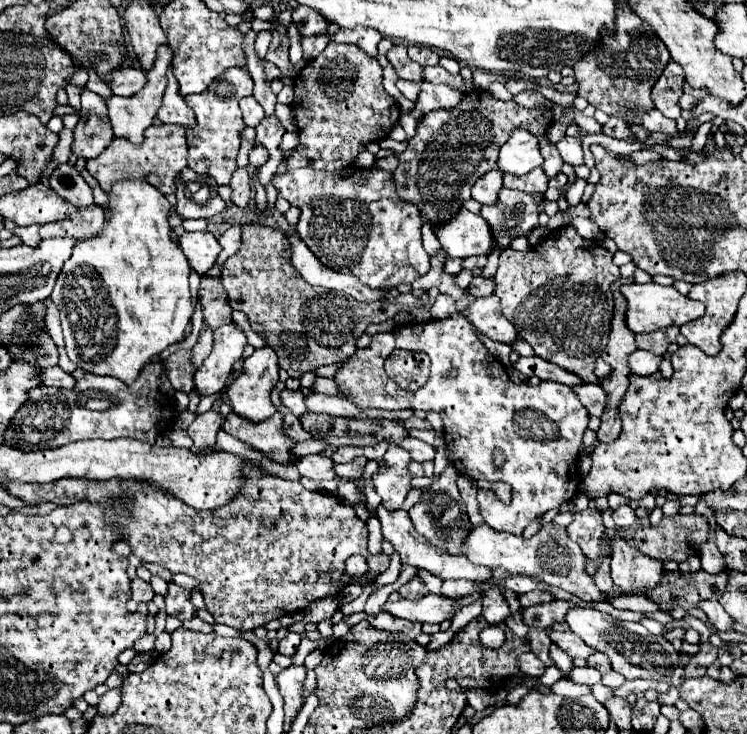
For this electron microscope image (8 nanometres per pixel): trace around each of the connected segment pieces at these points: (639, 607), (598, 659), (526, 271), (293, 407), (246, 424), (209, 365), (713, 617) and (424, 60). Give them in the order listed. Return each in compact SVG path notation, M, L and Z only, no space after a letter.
M619 595L619 597L609 599L609 603L615 609L629 609L629 611L639 611L639 613L659 611L659 605L645 595Z
M593 653L589 659L587 659L587 665L591 665L591 667L595 667L599 673L607 673L607 671L611 671L611 663L609 663L609 659L603 655L603 653Z
M571 225L563 227L555 233L551 233L537 249L531 251L513 251L507 249L499 255L499 269L495 275L495 295L501 299L501 311L503 315L515 325L515 331L519 333L519 339L527 341L535 355L541 359L547 359L577 377L583 379L583 383L597 383L597 377L593 373L595 359L601 355L601 351L607 345L611 317L613 317L613 293L611 283L617 281L619 267L613 265L611 253L597 245L595 241L583 239Z
M283 389L279 397L281 397L283 405L285 405L293 415L301 417L301 415L307 411L307 407L305 407L305 403L303 403L303 393L301 393L301 391L289 391L289 389Z
M229 413L223 425L223 431L243 441L249 449L261 451L263 455L271 457L277 463L291 461L289 449L293 447L293 441L287 439L287 435L281 431L283 419L279 413L275 413L269 421L263 423L251 423L235 413Z
M229 323L215 329L213 351L197 369L193 379L199 397L221 393L225 389L233 363L243 355L245 345L247 345L245 333L239 327Z
M701 601L699 609L703 609L703 613L707 615L707 619L719 629L719 631L729 631L731 627L731 617L727 615L727 611L719 605L719 601Z
M411 45L409 47L409 57L413 59L413 61L417 61L419 65L423 65L423 67L427 67L427 65L437 65L439 63L439 53L435 53L435 51L431 51L431 49L427 49L427 47L423 47L423 45Z

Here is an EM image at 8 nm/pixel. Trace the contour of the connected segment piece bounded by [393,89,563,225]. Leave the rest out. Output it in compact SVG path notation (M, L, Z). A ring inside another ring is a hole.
M473 89L471 93L463 95L463 101L455 109L437 109L425 115L425 119L417 127L417 135L409 141L407 149L399 155L399 167L395 169L393 177L397 183L397 193L401 199L411 201L419 207L419 211L429 219L429 223L447 223L451 217L463 207L465 199L471 199L471 187L479 177L483 177L487 171L491 171L497 165L497 155L501 145L509 139L513 129L529 129L529 133L535 133L539 137L539 149L545 159L543 169L549 173L549 177L555 177L561 173L563 159L559 157L559 151L555 145L547 139L547 129L553 123L551 109L537 107L537 109L523 109L515 101L499 101L485 89Z

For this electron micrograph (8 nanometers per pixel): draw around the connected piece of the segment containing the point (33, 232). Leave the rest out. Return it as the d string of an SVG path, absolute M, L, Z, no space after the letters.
M29 225L29 227L15 227L13 235L17 235L21 239L21 243L29 245L29 247L35 247L39 245L41 237L39 237L39 225Z

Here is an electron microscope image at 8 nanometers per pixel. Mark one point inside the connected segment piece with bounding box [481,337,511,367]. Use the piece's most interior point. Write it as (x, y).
(500, 350)

